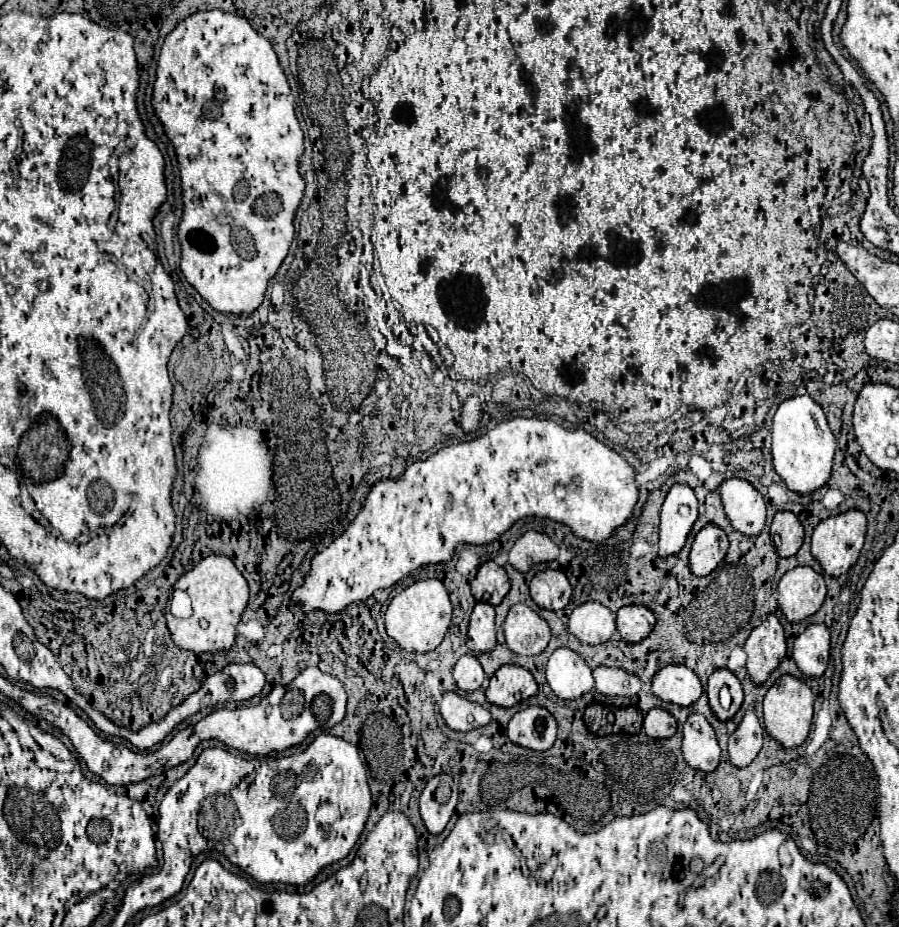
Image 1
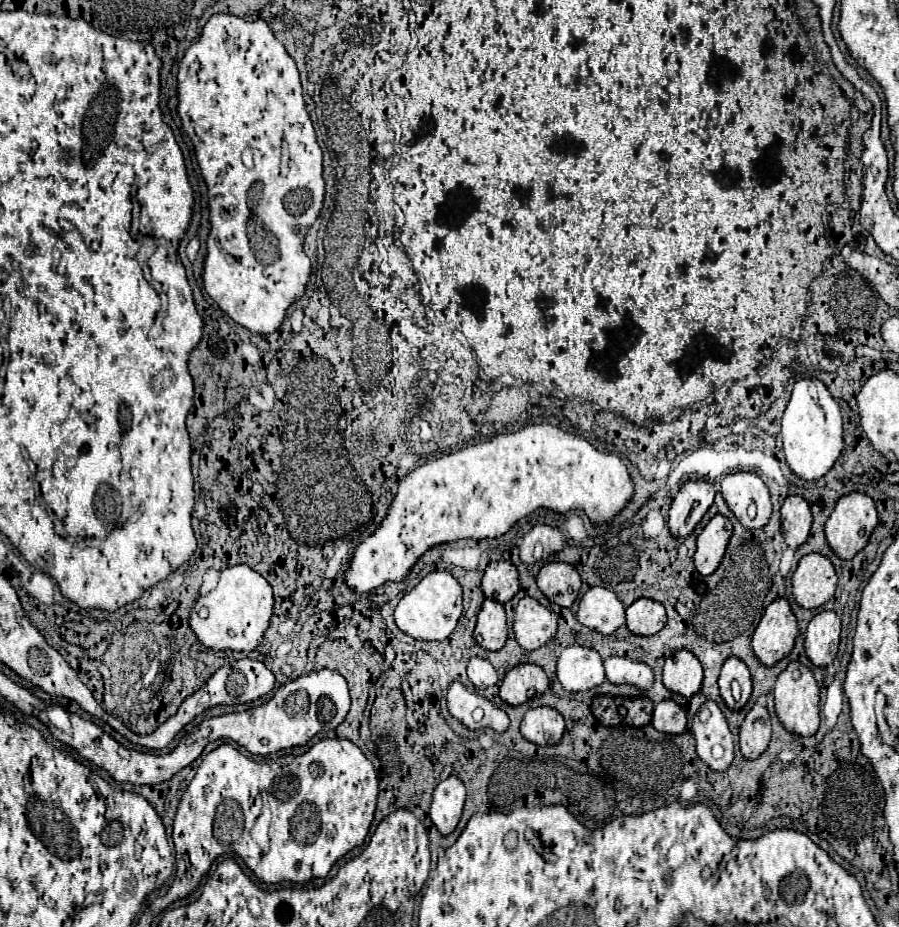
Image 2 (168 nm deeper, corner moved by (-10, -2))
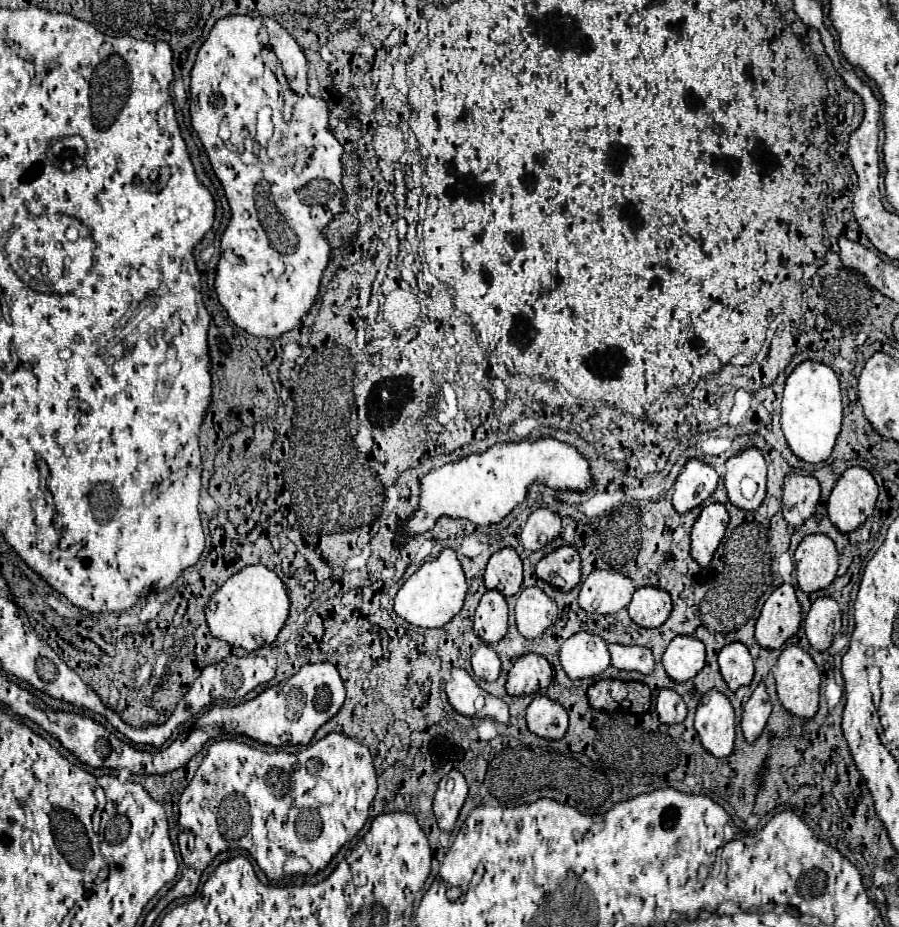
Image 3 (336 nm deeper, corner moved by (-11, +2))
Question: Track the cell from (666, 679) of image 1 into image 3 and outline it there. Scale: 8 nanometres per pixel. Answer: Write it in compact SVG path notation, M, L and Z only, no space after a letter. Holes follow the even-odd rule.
M676 635L662 655L666 673L678 683L696 677L698 671L704 667L704 659L704 643L694 635Z

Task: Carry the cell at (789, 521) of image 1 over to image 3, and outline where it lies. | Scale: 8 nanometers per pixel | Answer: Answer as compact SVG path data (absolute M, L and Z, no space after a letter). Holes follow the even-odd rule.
M792 473L786 475L782 491L784 519L796 529L816 511L820 499L820 483L812 475Z

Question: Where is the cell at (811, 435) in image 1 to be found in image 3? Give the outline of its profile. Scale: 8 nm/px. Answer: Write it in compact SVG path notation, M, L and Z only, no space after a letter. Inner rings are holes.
M804 361L786 379L782 397L782 431L794 455L806 463L820 463L830 457L842 423L840 381L832 367L820 361Z

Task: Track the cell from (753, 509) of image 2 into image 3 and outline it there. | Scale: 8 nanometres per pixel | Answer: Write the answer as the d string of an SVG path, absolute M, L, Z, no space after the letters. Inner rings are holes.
M746 447L726 461L726 489L730 501L746 511L754 511L766 495L766 463L756 447Z

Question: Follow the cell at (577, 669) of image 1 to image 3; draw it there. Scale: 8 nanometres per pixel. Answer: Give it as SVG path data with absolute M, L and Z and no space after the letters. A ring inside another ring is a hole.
M576 633L560 649L560 663L570 679L584 679L602 673L610 665L608 645L594 633Z

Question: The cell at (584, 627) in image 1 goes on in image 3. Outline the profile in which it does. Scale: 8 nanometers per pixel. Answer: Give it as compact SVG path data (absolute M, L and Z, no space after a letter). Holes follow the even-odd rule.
M594 569L580 587L578 603L588 613L616 613L628 607L636 591L630 577L612 569Z

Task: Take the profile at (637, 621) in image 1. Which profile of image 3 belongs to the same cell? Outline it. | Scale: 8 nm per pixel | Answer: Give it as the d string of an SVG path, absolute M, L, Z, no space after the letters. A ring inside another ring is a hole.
M640 587L636 589L628 613L632 621L640 627L660 627L672 611L672 599L664 589Z

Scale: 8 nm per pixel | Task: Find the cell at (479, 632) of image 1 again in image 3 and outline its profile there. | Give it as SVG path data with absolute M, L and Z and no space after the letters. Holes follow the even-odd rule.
M486 591L474 615L474 631L484 643L498 643L509 627L509 609L500 591Z

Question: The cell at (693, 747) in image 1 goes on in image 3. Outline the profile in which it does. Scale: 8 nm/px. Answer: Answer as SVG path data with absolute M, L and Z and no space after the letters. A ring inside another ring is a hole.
M712 689L698 703L694 727L706 751L728 757L734 747L734 707L726 695Z

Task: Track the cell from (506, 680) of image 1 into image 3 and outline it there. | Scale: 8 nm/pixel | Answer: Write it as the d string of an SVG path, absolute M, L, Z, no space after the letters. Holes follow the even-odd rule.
M534 653L522 655L508 673L508 695L532 695L552 683L552 665Z

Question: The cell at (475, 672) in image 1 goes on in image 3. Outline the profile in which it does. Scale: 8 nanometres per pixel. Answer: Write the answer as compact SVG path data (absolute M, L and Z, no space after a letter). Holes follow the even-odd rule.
M488 645L478 647L476 653L472 655L472 669L474 669L476 677L480 677L484 681L496 681L498 675L500 675L500 657L498 657L498 653Z

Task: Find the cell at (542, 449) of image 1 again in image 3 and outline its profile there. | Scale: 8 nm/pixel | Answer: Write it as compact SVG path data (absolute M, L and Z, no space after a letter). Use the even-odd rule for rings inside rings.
M542 437L534 443L500 443L490 447L482 455L468 455L456 463L432 469L420 483L420 509L412 519L400 521L400 531L396 535L398 543L412 539L416 533L424 533L434 527L436 519L442 515L466 517L476 525L490 525L504 519L518 503L524 501L528 487L538 481L554 489L584 491L592 483L588 461L576 451L576 447ZM406 531L406 537L402 537Z

